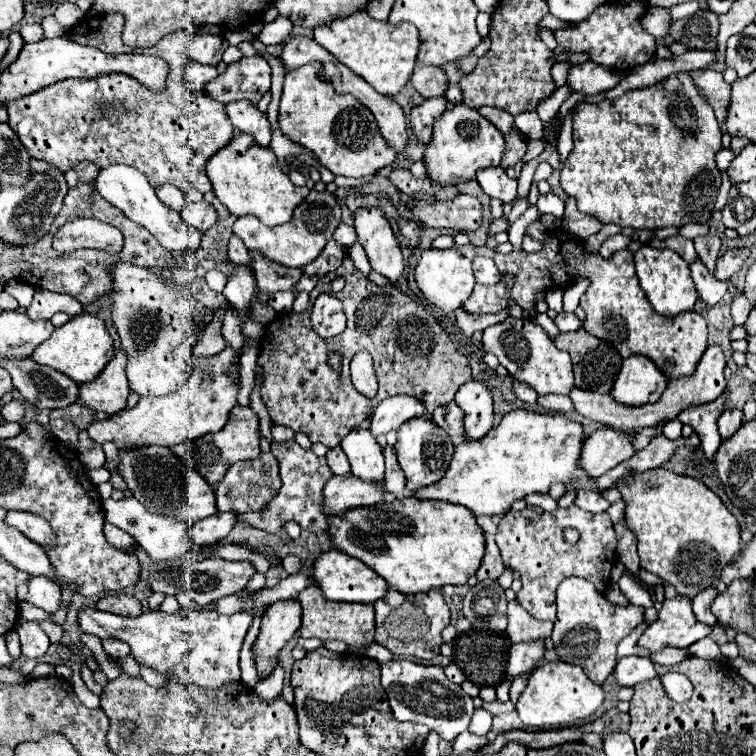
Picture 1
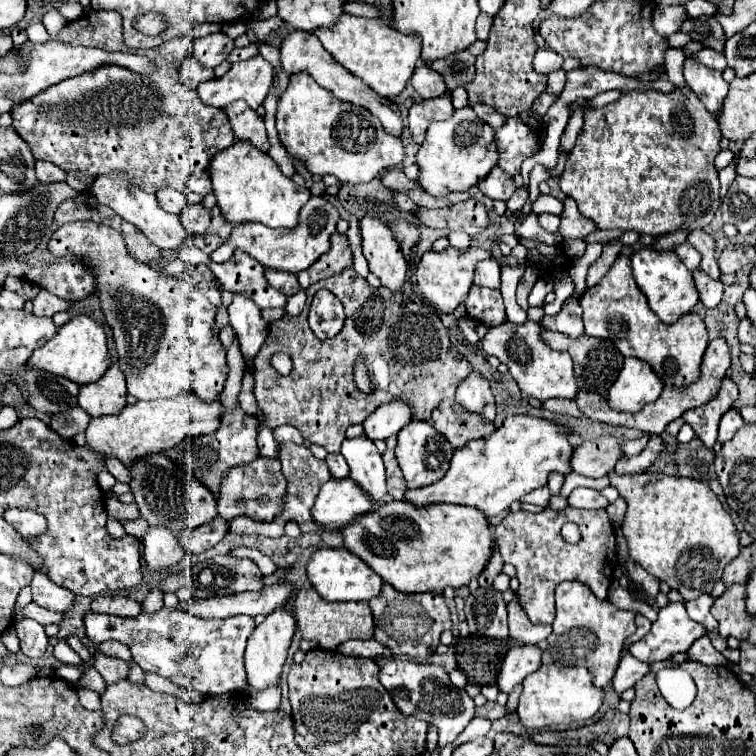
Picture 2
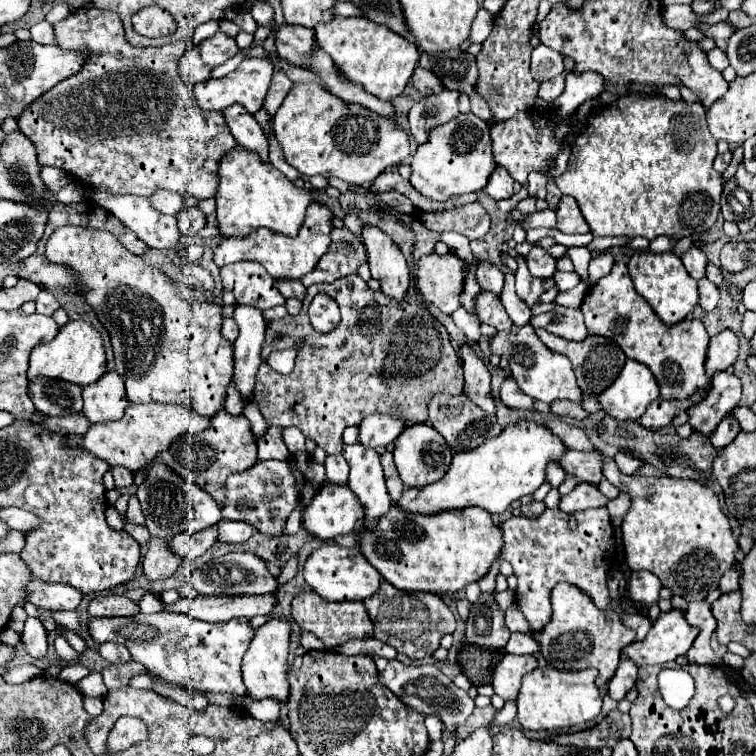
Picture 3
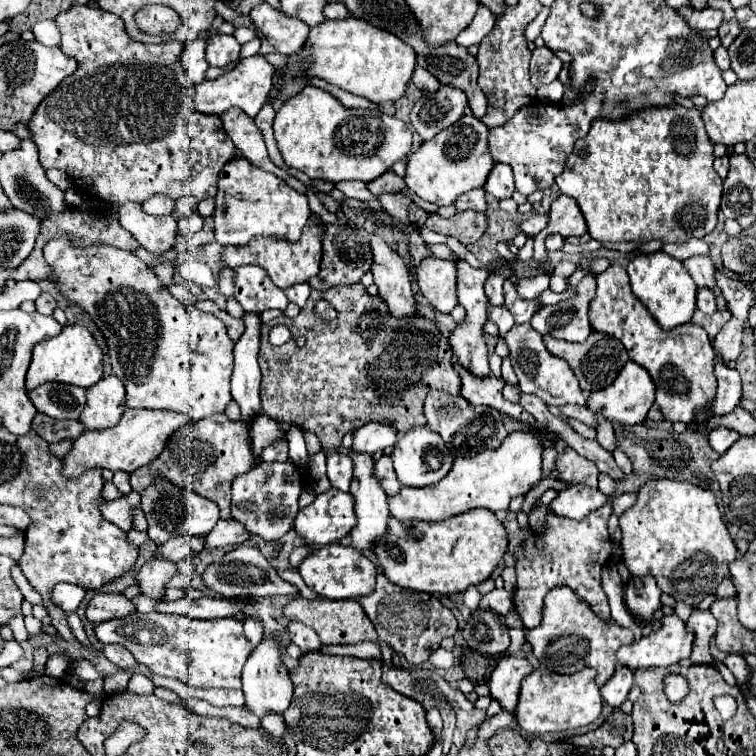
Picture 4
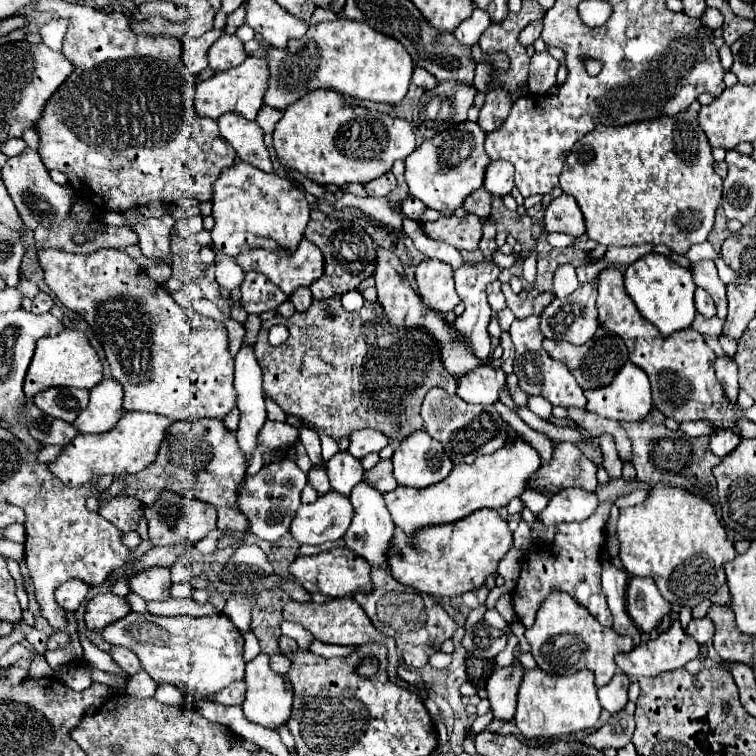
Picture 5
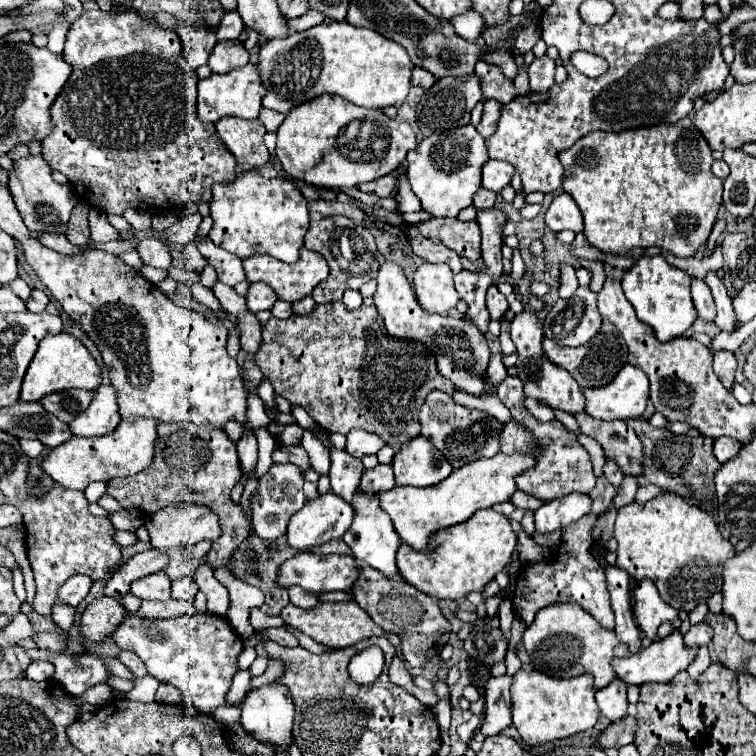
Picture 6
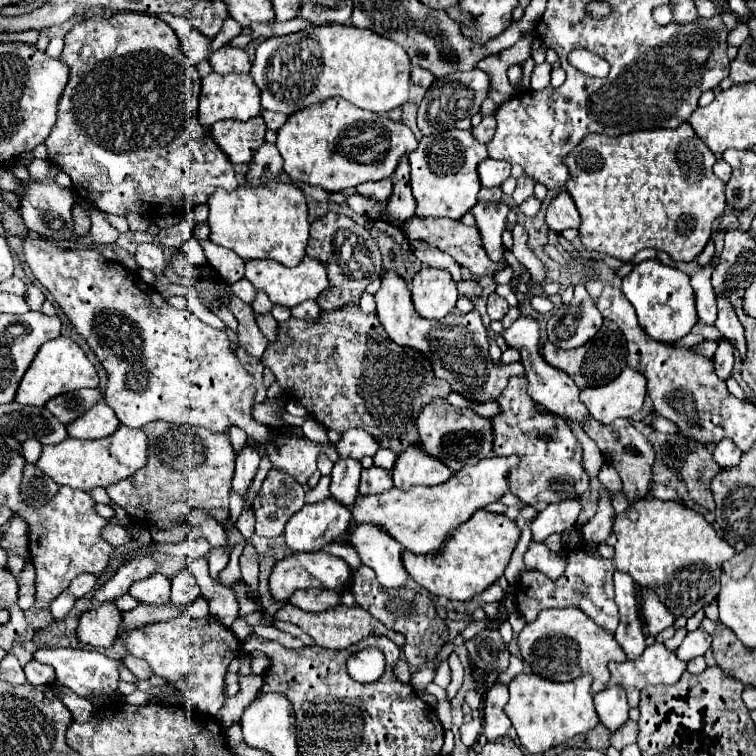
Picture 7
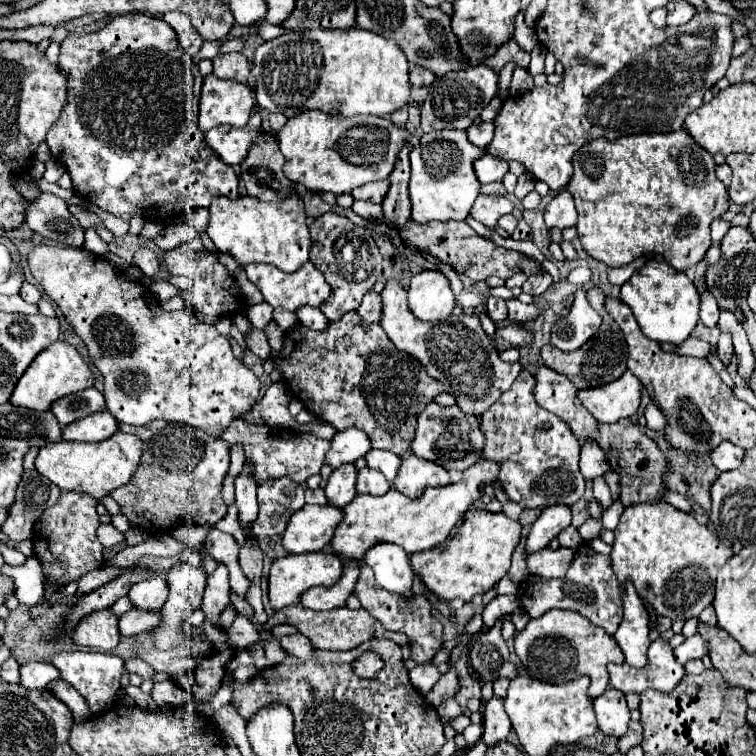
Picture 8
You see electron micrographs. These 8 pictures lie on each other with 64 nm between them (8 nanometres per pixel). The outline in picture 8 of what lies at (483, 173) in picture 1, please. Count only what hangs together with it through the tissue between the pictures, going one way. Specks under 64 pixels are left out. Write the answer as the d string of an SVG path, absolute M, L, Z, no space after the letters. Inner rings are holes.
M484 154L480 160L474 162L474 172L476 172L480 184L498 182L508 174L508 162L494 158L490 154Z

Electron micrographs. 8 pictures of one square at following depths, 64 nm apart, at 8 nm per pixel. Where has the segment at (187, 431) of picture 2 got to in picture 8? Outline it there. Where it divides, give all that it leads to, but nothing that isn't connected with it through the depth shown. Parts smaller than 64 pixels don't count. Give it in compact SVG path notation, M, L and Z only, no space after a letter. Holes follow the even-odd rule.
M118 430L106 442L56 442L40 448L36 458L36 470L52 480L60 490L78 490L86 492L92 498L100 500L110 494L114 488L126 484L136 472L142 456L142 440L134 434Z

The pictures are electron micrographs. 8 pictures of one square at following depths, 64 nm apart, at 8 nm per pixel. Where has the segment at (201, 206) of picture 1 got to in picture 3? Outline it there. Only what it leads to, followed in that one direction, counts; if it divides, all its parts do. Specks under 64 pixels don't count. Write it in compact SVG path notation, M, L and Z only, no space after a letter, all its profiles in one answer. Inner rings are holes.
M190 206L190 208L182 210L182 216L178 214L178 222L180 222L182 234L194 236L206 226L206 214L202 214L202 210L198 206Z

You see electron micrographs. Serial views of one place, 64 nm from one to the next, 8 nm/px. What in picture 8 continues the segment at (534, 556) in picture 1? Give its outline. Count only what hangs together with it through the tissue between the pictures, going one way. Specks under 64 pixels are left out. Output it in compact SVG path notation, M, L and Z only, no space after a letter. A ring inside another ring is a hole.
M576 554L566 576L558 580L548 580L542 576L530 574L518 588L518 598L522 608L530 618L540 618L544 612L552 608L576 610L592 624L604 628L608 634L614 634L622 620L622 602L620 588L616 586L616 576L612 570L610 557L602 554Z

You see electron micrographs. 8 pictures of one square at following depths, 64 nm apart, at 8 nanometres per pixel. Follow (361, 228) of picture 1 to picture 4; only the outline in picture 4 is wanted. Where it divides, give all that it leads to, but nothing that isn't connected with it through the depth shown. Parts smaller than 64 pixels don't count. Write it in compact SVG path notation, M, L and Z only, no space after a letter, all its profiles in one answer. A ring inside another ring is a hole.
M368 236L372 246L372 274L378 294L390 308L392 316L412 316L416 312L410 272L402 256L392 250L380 236Z

